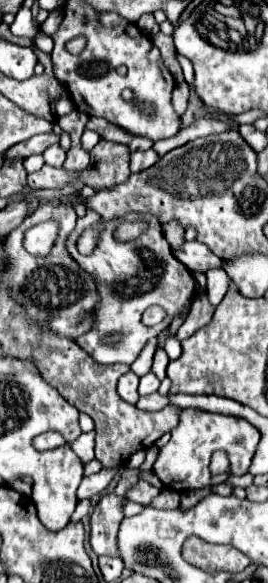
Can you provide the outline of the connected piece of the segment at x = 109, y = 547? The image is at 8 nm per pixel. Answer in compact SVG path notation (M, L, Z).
M110 493L110 495L104 495L94 507L92 519L90 519L90 545L96 555L118 557L116 533L124 517L122 505L124 505L124 499Z

